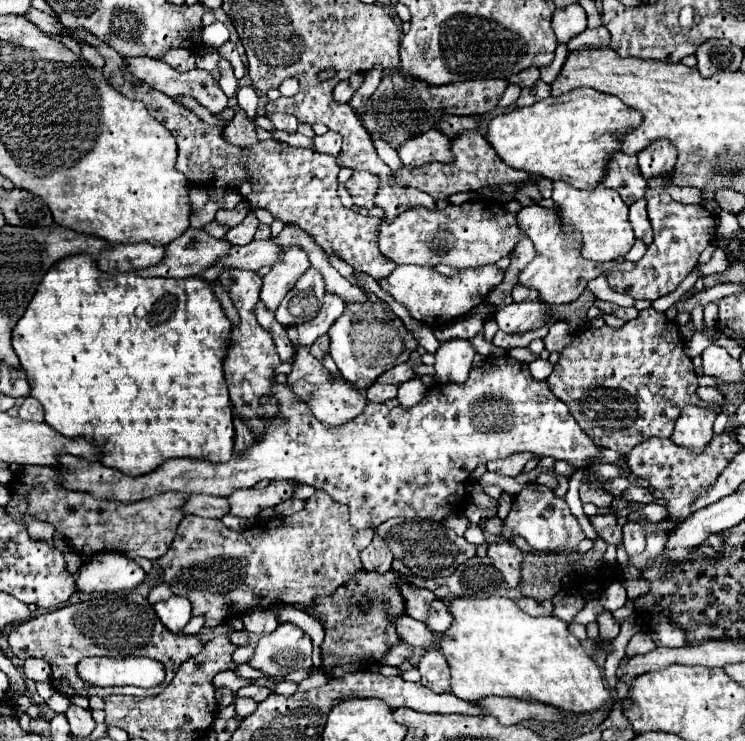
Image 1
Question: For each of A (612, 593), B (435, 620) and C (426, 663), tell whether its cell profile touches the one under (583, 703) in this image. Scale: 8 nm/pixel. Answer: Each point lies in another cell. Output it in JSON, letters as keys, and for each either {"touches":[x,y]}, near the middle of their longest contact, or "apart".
{"A":"apart","B":{"touches":[452,620]},"C":{"touches":[448,665]}}

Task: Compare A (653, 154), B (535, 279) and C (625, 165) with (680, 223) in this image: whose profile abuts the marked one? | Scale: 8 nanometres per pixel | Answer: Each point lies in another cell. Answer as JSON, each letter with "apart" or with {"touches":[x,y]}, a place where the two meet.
{"A":{"touches":[658,177]},"B":{"touches":[619,270]},"C":{"touches":[646,188]}}

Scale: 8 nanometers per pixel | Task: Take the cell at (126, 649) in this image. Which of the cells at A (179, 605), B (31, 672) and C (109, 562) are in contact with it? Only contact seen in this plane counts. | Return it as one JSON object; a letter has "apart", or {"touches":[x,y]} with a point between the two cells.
{"A":{"touches":[163,623]},"B":{"touches":[45,660]},"C":{"touches":[120,590]}}

